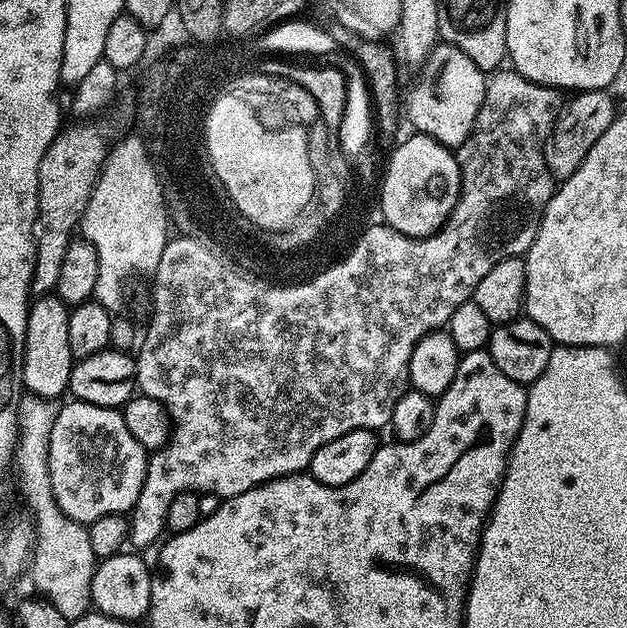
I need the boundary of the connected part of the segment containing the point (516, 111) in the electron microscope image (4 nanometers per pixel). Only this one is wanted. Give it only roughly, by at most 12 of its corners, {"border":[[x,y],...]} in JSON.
{"border":[[487,79],[442,229],[306,288],[167,239],[128,513],[239,496],[385,429],[424,334],[525,257],[559,89]]}

